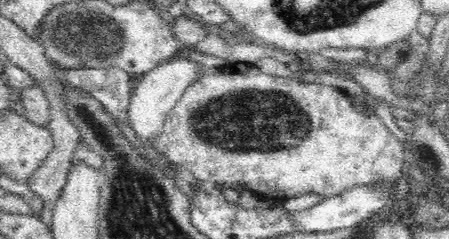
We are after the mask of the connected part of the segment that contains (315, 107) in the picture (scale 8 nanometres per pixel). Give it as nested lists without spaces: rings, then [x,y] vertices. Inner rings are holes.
[[[233,64],[220,69],[212,69],[209,74],[203,74],[198,81],[192,83],[185,90],[180,100],[176,102],[176,106],[166,114],[164,126],[162,126],[160,134],[154,138],[153,146],[160,153],[165,154],[170,162],[184,166],[199,181],[209,180],[217,185],[227,185],[228,187],[242,183],[254,194],[262,194],[262,196],[279,198],[280,200],[294,198],[307,192],[317,193],[322,199],[330,198],[342,194],[346,190],[352,190],[354,186],[366,186],[366,184],[379,184],[379,186],[387,184],[390,186],[392,182],[396,182],[406,175],[405,169],[408,166],[404,160],[404,150],[407,145],[402,144],[392,132],[388,131],[386,124],[378,116],[360,113],[360,109],[356,107],[352,97],[346,92],[324,84],[301,82],[297,78],[268,76],[268,74],[263,74],[253,68],[244,69]]]

